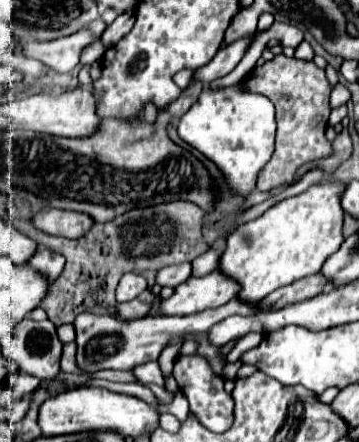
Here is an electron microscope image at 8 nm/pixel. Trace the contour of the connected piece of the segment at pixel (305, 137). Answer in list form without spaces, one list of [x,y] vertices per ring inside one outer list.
[[[282,53],[276,55],[274,61],[266,61],[260,67],[254,67],[246,79],[242,89],[250,93],[266,95],[276,107],[276,123],[278,131],[275,136],[275,150],[272,161],[264,167],[264,173],[258,177],[258,191],[272,191],[276,187],[290,187],[296,183],[298,167],[306,163],[314,163],[318,159],[332,155],[332,143],[324,137],[328,115],[332,111],[330,99],[330,83],[324,75],[324,69],[316,67],[314,61],[288,59]]]

